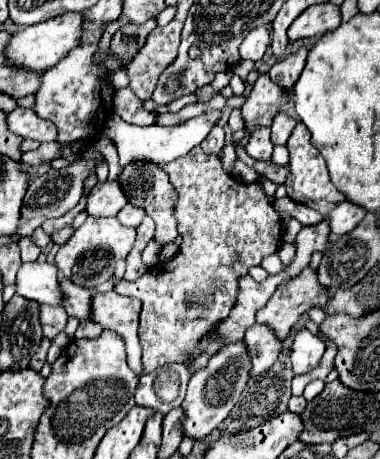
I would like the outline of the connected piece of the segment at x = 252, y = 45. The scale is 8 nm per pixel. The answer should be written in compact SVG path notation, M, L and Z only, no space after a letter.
M260 26L254 28L244 42L240 44L240 58L244 60L252 60L252 62L260 62L268 44L270 44L270 26Z

